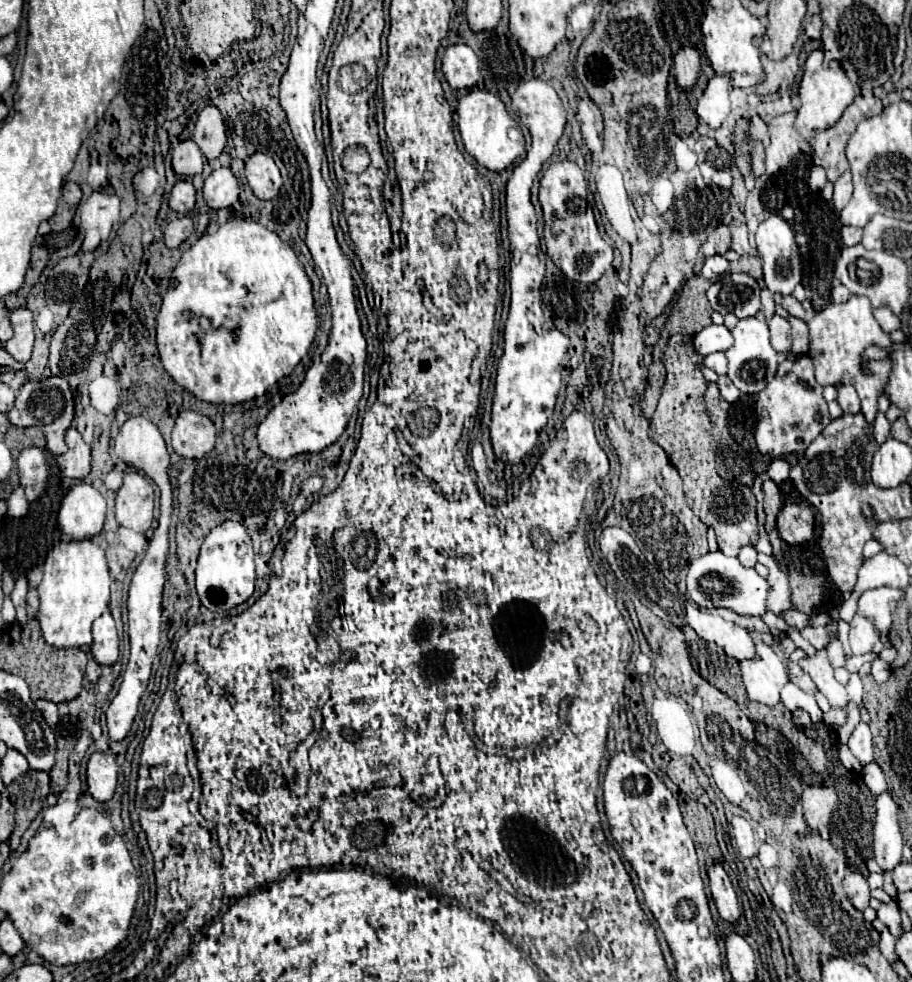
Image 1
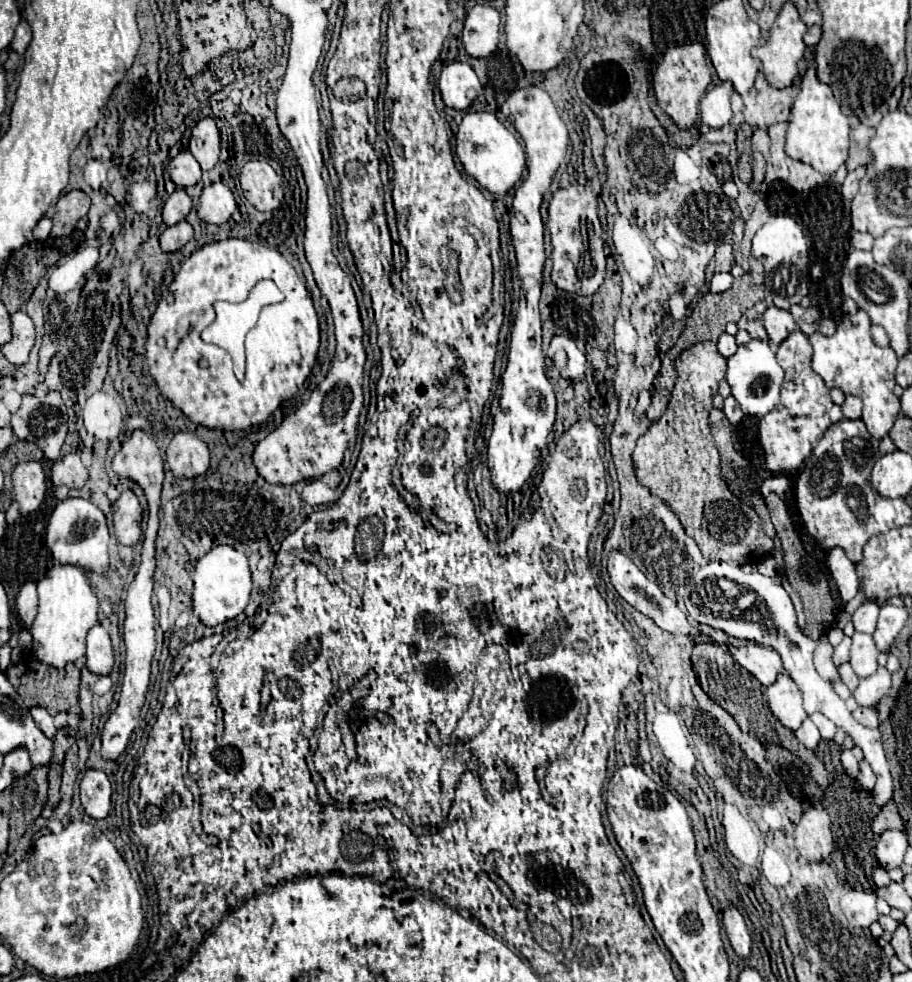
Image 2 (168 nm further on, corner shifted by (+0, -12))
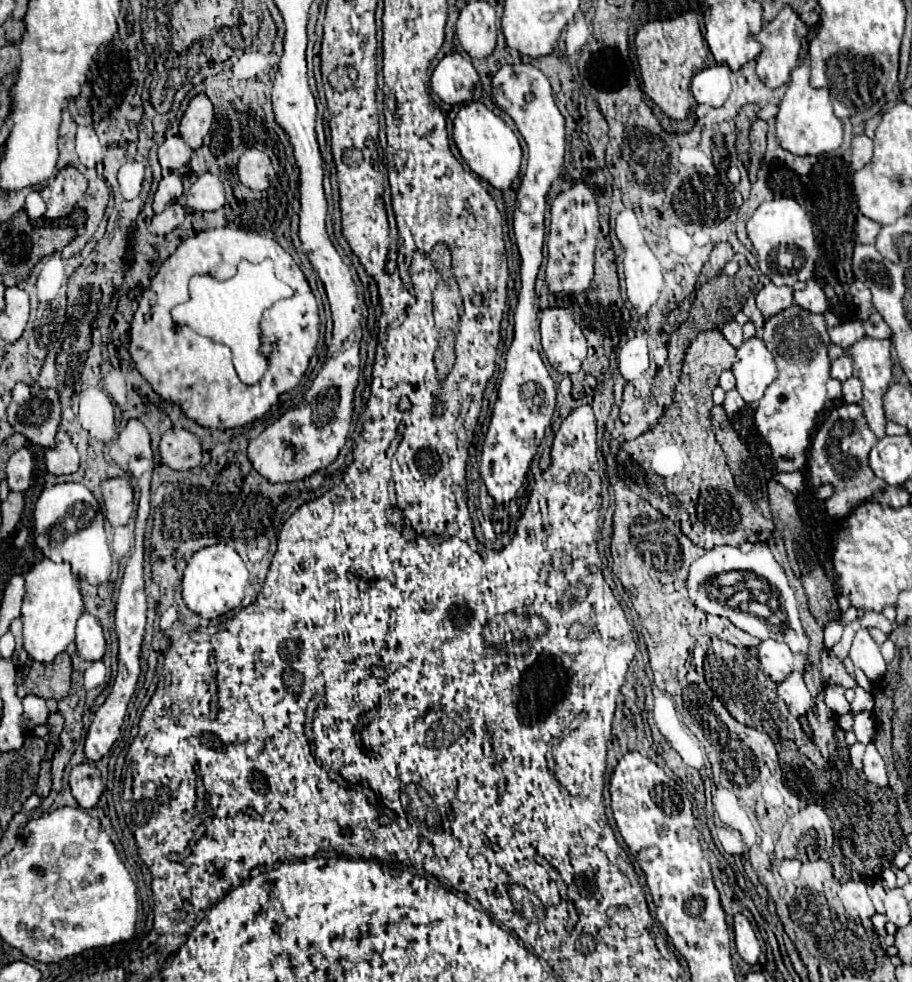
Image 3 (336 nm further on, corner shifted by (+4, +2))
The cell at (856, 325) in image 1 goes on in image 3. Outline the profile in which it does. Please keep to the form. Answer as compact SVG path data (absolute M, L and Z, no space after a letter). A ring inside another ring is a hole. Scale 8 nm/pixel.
M865 336L863 340L859 340L851 348L841 348L841 346L835 346L835 344L829 346L829 358L831 360L835 360L843 354L849 354L853 358L853 376L857 376L863 382L861 406L865 410L867 424L875 432L877 438L883 438L885 436L885 426L887 426L887 418L883 414L883 394L887 392L887 388L891 384L891 342L889 340L875 340L875 338Z

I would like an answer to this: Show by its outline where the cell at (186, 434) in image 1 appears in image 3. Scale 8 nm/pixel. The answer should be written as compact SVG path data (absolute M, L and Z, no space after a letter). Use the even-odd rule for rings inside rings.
M171 428L161 436L159 454L171 470L191 470L201 464L201 444L183 428Z

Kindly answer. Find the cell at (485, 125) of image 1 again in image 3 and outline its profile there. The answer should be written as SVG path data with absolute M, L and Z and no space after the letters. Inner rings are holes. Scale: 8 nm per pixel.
M471 102L461 106L455 118L455 130L453 140L467 162L467 166L483 180L487 180L497 190L511 188L513 180L519 176L521 166L521 146L513 130L497 116L493 114L483 102Z

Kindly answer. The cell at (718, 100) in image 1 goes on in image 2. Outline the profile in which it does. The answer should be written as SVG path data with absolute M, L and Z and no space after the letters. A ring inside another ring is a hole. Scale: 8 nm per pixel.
M721 82L713 90L709 90L699 104L699 118L703 124L709 128L717 130L731 120L731 106L729 98L733 94L733 84L731 82Z

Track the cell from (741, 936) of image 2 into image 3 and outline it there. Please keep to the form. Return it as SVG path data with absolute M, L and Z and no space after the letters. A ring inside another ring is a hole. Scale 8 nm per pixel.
M743 914L735 916L735 944L737 944L737 952L739 956L747 962L747 964L757 964L759 954L761 954L761 944L759 938L753 930L753 926L749 924L749 920Z

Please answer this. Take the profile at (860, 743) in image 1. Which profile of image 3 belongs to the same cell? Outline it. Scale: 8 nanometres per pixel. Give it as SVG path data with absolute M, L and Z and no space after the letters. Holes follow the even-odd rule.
M873 742L867 744L867 750L865 750L863 774L867 776L869 782L873 782L879 788L887 786L887 768L885 768L885 762L883 762L883 758Z

